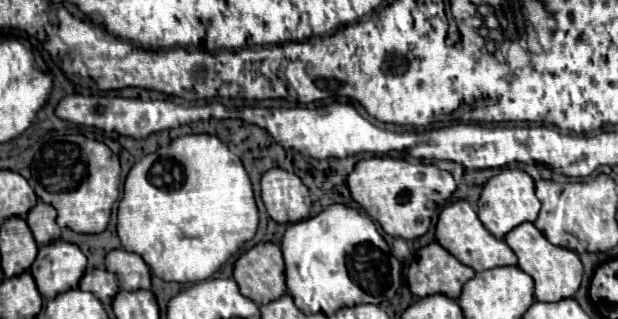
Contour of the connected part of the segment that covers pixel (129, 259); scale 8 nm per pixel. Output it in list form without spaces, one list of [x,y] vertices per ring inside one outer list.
[[[114,249],[106,255],[106,269],[116,275],[120,281],[120,289],[136,291],[150,289],[150,267],[136,253]]]

